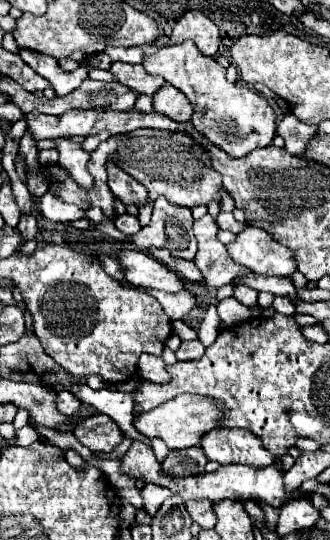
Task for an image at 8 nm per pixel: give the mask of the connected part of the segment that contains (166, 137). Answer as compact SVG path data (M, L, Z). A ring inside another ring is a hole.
M138 129L132 133L124 133L124 135L112 135L108 141L100 143L96 151L90 153L90 161L88 161L88 171L94 177L94 185L90 191L80 187L60 165L54 165L54 181L50 175L50 167L42 165L42 173L46 175L48 189L62 201L74 203L82 211L90 207L100 207L108 219L114 219L116 217L114 195L110 187L106 185L106 163L108 161L112 161L122 171L126 171L130 177L140 181L146 187L152 201L164 195L168 201L180 203L182 207L192 209L196 205L208 205L222 191L220 173L216 173L210 167L208 151L200 149L200 145L196 145L186 133L168 133L168 131L158 131L158 129Z

